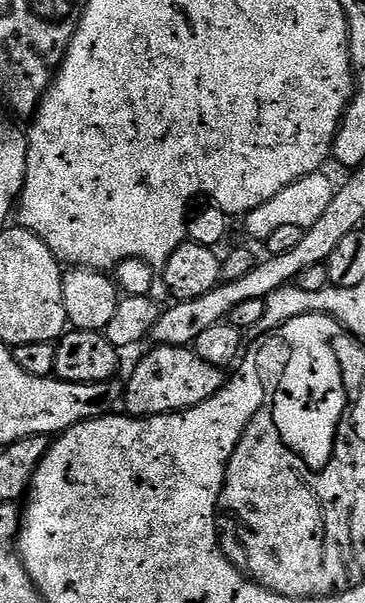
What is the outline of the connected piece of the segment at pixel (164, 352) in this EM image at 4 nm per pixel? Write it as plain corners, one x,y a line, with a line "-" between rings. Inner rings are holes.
161,345
151,347
151,350
136,363
135,370
131,373
131,378
125,381
122,404
127,405
126,412
130,416
144,419
156,417
162,413
181,413
184,409
197,407
201,403
205,403
205,399
217,395
217,391
221,391
224,384
224,370
205,363
205,359
201,359
196,355
194,348
181,345

